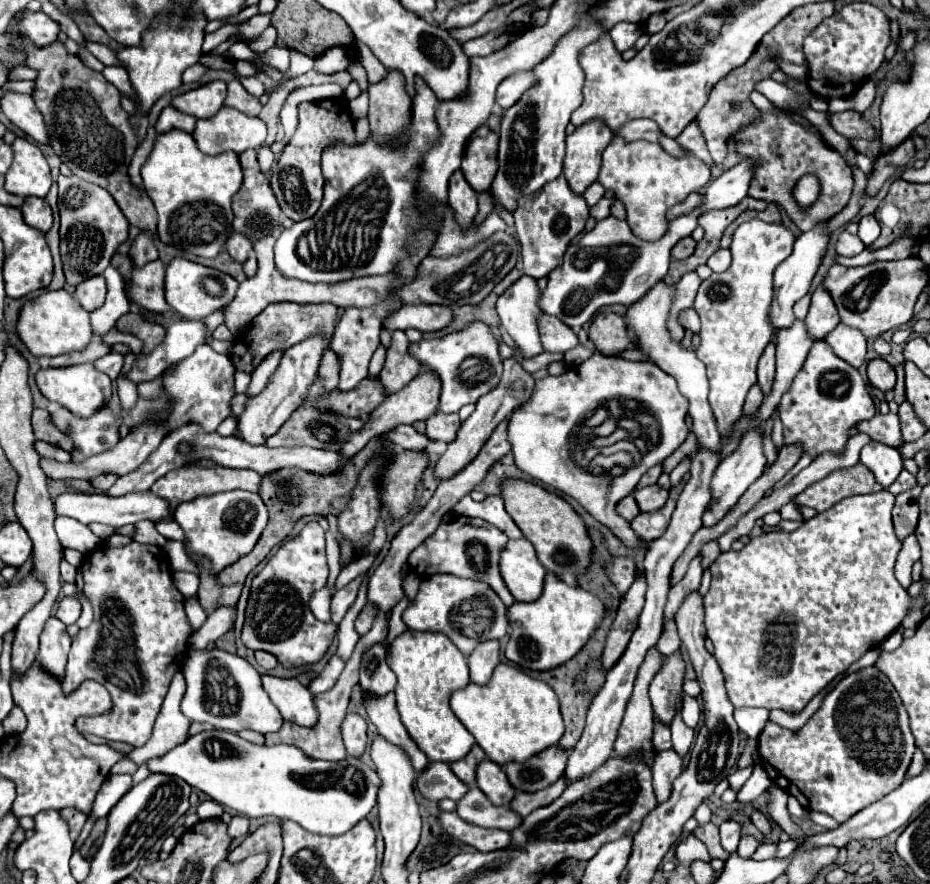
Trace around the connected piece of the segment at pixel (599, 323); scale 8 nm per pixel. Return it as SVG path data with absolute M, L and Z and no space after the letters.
M599 313L589 327L589 339L605 355L617 355L631 343L625 319L615 313Z

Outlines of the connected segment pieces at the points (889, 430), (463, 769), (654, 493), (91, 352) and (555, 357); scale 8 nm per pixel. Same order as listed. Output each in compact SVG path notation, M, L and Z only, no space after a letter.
M877 413L873 419L859 423L857 429L861 433L867 433L873 441L885 443L895 449L899 449L905 443L901 437L901 421L897 413L887 413L887 415Z
M473 745L473 749L467 753L467 757L453 761L449 767L461 781L465 781L467 785L475 785L475 769L477 769L479 761L483 761L483 759L485 759L483 749L479 745Z
M649 485L649 487L643 487L643 489L635 489L633 497L635 497L641 511L655 511L667 501L669 491L661 489L659 485Z
M93 333L91 341L85 349L75 351L75 353L67 353L67 355L59 355L59 357L51 357L49 365L51 367L67 367L67 365L77 365L77 363L93 363L99 357L107 355L109 351L111 351L111 345L107 345L101 335Z
M543 352L531 359L523 359L522 366L530 374L546 368L548 364L554 361L563 361L564 353Z

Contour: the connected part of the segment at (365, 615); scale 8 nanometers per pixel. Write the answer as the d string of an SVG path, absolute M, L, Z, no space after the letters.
M367 603L367 605L365 605L365 609L361 611L361 615L359 615L359 617L357 617L357 621L355 621L355 631L357 631L359 635L365 635L365 633L371 629L373 619L375 619L375 609Z

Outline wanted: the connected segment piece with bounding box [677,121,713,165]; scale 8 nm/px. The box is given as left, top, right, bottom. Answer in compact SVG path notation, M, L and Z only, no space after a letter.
M695 121L685 127L685 131L677 137L677 143L681 145L681 149L683 149L685 153L697 155L697 157L703 159L707 165L713 163L713 159L711 159L711 155L709 155L709 151L707 151L707 145L705 145L705 141L703 141L703 135L701 135L701 131L699 131L699 127L697 127Z

